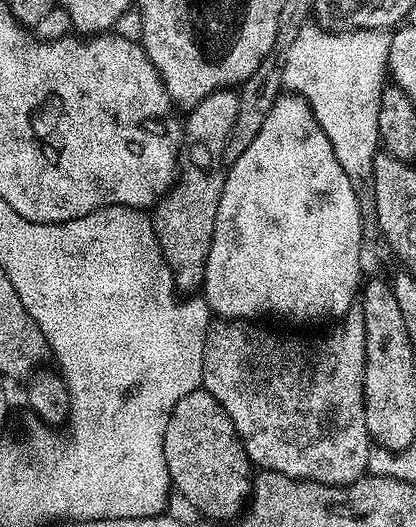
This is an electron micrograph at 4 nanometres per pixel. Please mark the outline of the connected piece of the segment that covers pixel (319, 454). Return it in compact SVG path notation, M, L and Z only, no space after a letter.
M350 311L340 325L342 328L338 332L331 333L326 338L325 344L319 345L318 348L313 344L307 345L306 348L301 348L299 341L280 340L273 332L260 332L257 326L250 327L253 329L248 332L245 329L248 327L241 322L221 322L218 325L218 328L217 325L210 327L209 333L205 336L201 382L203 388L213 395L215 401L219 402L219 405L227 412L227 418L231 418L231 422L243 442L245 452L249 455L250 461L258 469L287 474L296 480L314 480L316 484L348 486L366 475L371 455L371 441L367 430L367 418L365 417L365 327L363 326L360 311Z

